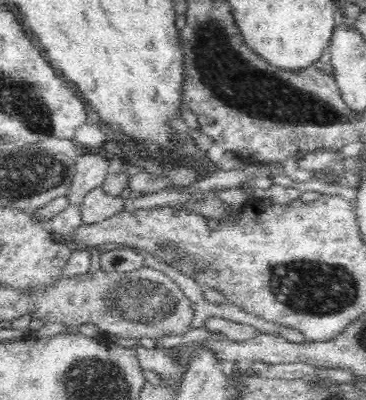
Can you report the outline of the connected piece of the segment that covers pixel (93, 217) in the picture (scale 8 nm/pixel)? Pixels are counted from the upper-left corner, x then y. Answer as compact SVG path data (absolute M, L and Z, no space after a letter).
M102 187L90 190L80 204L84 225L92 225L112 218L125 209L126 199L110 196Z

